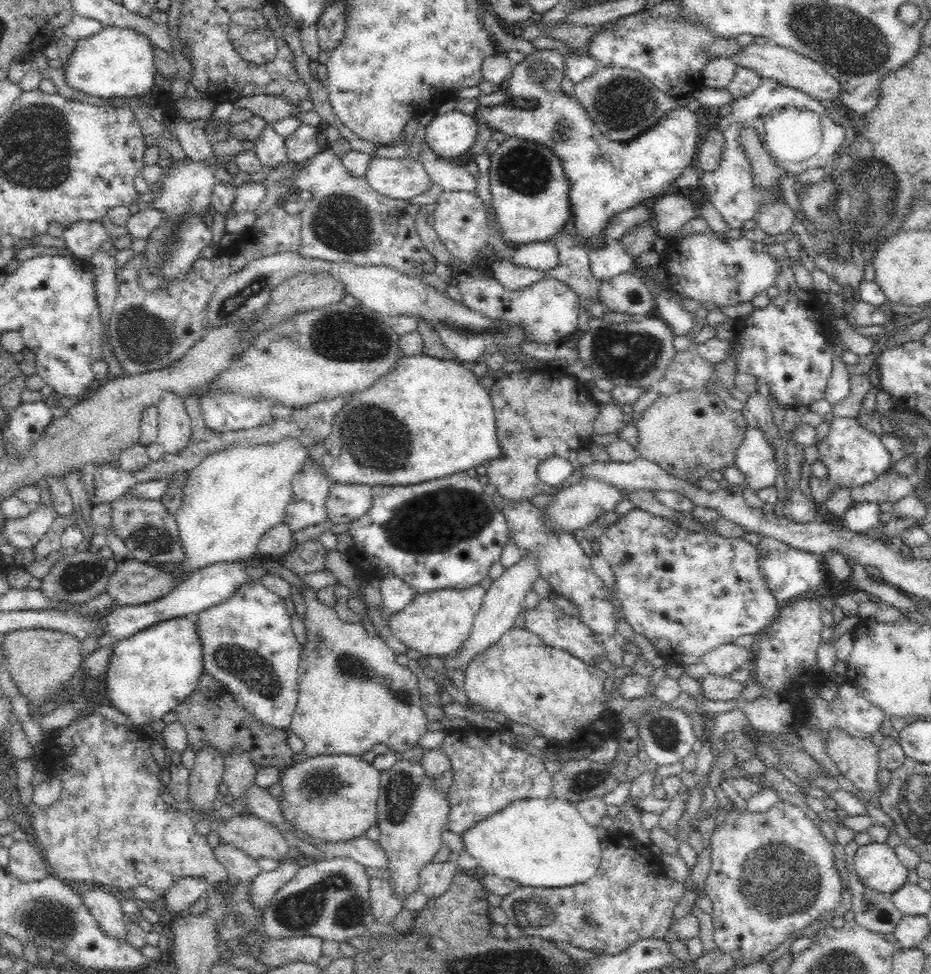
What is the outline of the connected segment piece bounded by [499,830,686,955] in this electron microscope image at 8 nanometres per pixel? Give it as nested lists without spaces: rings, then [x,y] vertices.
[[[612,830],[601,840],[601,860],[596,874],[580,884],[567,887],[529,887],[520,885],[511,893],[502,896],[500,907],[509,918],[510,924],[518,926],[522,934],[553,942],[567,942],[576,948],[584,948],[602,955],[615,955],[626,950],[639,940],[656,936],[660,939],[668,932],[672,921],[672,910],[680,902],[686,889],[682,882],[665,875],[661,855],[652,853],[650,846],[641,844],[631,834]]]

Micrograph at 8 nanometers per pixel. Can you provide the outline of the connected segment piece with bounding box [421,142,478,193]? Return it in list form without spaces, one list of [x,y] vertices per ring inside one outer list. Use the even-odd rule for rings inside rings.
[[[426,142],[422,146],[424,168],[434,184],[440,184],[445,191],[476,193],[476,178],[465,165],[437,156]]]

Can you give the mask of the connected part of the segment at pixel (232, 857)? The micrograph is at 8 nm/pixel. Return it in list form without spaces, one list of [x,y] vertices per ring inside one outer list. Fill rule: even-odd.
[[[220,842],[212,850],[218,862],[226,869],[230,880],[248,882],[261,871],[255,859],[233,845]]]

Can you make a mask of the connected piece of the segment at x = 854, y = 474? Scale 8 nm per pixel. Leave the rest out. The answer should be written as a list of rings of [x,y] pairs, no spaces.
[[[834,417],[828,435],[816,448],[822,461],[829,470],[828,481],[832,486],[860,486],[878,478],[889,465],[890,453],[878,435],[864,429],[855,418]]]

